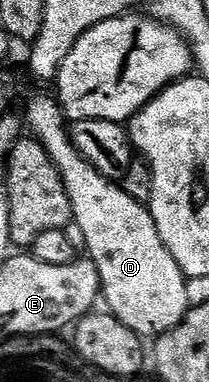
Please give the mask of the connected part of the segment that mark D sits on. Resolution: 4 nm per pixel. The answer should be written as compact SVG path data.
M38 94L26 106L24 122L29 133L38 139L48 152L52 164L60 172L64 180L64 188L68 198L72 200L72 222L80 226L87 241L87 255L93 260L102 281L101 297L107 302L109 313L119 318L132 332L136 332L143 340L157 340L163 334L174 330L186 319L186 311L191 309L188 304L186 291L186 275L176 264L176 260L168 252L164 240L160 240L160 232L156 228L156 220L150 215L149 209L143 203L136 201L126 194L125 189L115 179L106 178L80 152L74 147L70 139L68 119L62 112L62 107L57 97Z

